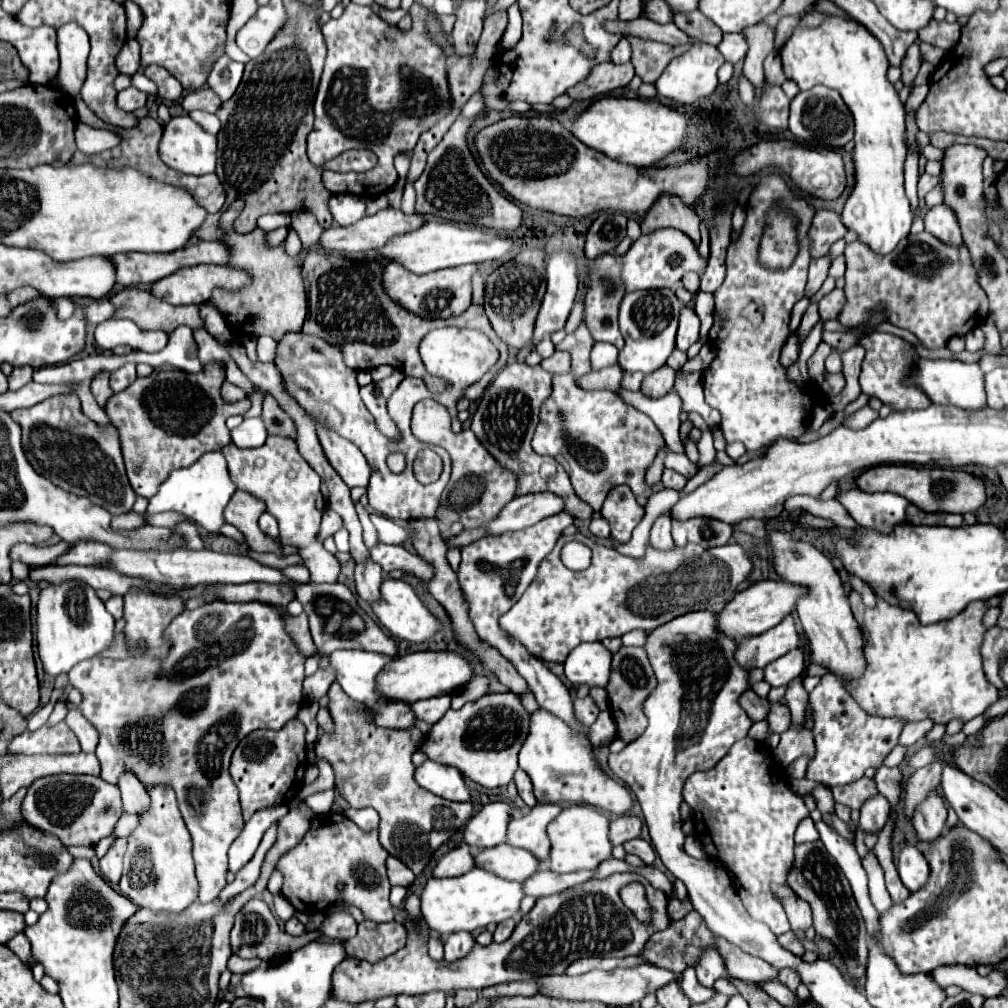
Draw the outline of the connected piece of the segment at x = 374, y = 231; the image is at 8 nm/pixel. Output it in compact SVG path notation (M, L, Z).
M385 208L385 210L379 210L377 214L373 216L365 216L361 218L361 222L357 222L355 226L349 226L349 228L341 228L341 226L331 226L329 230L325 230L317 242L317 246L325 252L367 252L367 250L379 250L381 246L387 244L389 238L393 236L399 236L399 234L407 234L407 232L413 232L417 230L425 220L419 216L419 214L413 214L413 216L407 216L403 214L401 210L395 210L395 208Z

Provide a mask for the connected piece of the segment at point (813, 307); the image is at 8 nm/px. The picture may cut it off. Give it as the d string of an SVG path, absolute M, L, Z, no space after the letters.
M813 302L813 304L809 304L809 308L807 308L807 312L803 314L803 320L801 320L801 326L799 326L799 336L801 336L801 340L805 340L805 336L807 336L807 332L811 330L811 326L813 324L817 324L817 320L819 320L819 312L817 312L817 302Z

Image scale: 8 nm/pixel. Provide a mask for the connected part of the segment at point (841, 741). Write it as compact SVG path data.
M823 676L819 686L809 694L813 716L813 738L817 756L807 768L807 778L825 786L849 784L859 780L867 768L883 766L883 760L899 744L903 730L901 718L881 718L867 714L851 694L833 676Z

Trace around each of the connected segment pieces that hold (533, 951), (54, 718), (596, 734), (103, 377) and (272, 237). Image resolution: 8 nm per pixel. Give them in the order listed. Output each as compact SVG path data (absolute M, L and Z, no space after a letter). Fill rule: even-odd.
M611 874L603 880L589 880L583 882L581 886L569 888L565 892L553 894L553 896L545 896L539 898L537 904L533 906L533 910L523 916L523 920L517 924L517 928L513 930L511 938L503 944L493 942L491 946L479 946L475 944L473 950L457 960L455 964L447 964L447 962L435 962L429 958L427 954L427 936L419 930L409 928L409 940L407 946L397 950L395 954L391 954L389 958L383 958L381 962L361 962L357 958L345 958L335 970L333 970L333 1000L339 1002L365 1002L365 1000L379 1000L383 996L391 996L391 994L427 994L427 992L435 992L435 990L443 990L449 992L451 988L461 990L461 988L475 988L475 990L483 990L487 986L495 986L495 984L503 984L503 982L513 982L513 980L535 980L539 976L549 976L549 974L563 974L567 970L567 966L575 960L575 952L581 948L575 948L577 944L585 944L583 950L587 950L589 956L599 956L599 958L625 958L631 954L641 954L641 950L645 948L645 942L649 940L649 936L653 932L665 930L669 926L671 918L667 914L667 896L661 890L655 890L645 878L641 878L639 874ZM631 882L641 882L645 888L645 896L649 906L653 908L655 914L651 914L651 922L641 922L635 918L635 914L625 908L625 904L621 902L621 888L631 884Z
M57 700L55 710L51 712L47 726L55 726L55 724L57 724L57 722L61 722L65 716L67 716L67 706L65 706L65 700Z
M609 710L601 712L597 722L587 728L587 736L593 742L593 746L601 746L607 738L615 736L615 722L613 722L613 716Z
M101 372L101 374L91 382L91 392L93 392L97 404L103 408L105 402L107 402L107 398L113 394L113 390L111 390L111 386L109 386L109 372Z
M277 228L277 230L271 230L265 234L265 244L267 246L281 246L287 238L287 228Z

